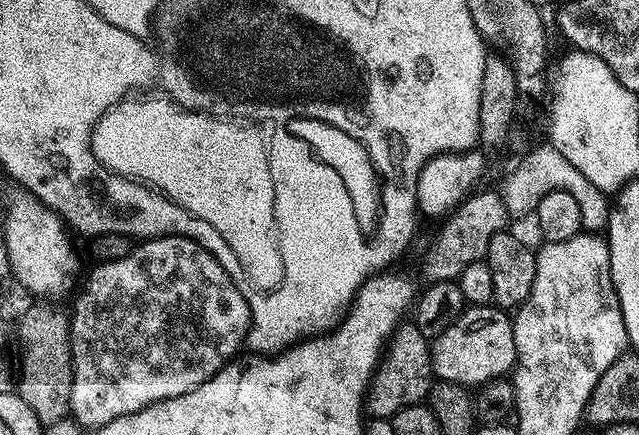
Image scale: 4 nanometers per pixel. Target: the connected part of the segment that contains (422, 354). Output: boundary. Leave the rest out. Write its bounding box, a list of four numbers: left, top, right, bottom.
[365,322,432,418]

